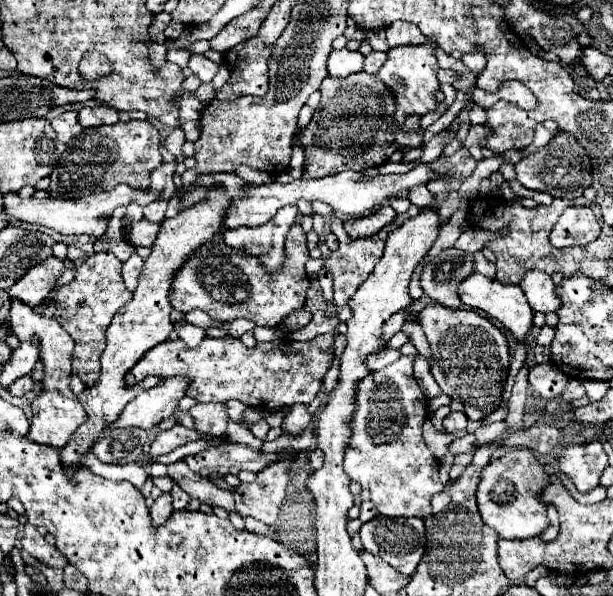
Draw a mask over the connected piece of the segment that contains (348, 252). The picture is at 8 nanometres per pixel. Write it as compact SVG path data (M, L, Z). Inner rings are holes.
M410 205L410 209L408 209L406 213L398 215L397 219L386 225L380 233L376 233L374 237L366 237L366 239L350 239L350 237L344 233L344 225L340 223L340 219L334 219L334 221L332 221L330 229L332 229L332 233L338 237L340 247L338 247L338 251L334 251L334 253L330 253L330 255L326 257L326 269L334 275L334 303L336 303L338 307L344 307L344 305L348 303L348 297L352 297L352 293L356 293L356 287L360 285L360 281L364 281L364 277L368 277L368 273L372 273L372 269L376 267L376 261L380 261L380 253L384 251L384 241L386 241L388 233L390 233L392 229L396 229L396 227L402 225L404 219L412 219L412 217L420 215L420 211L422 211L420 207Z

